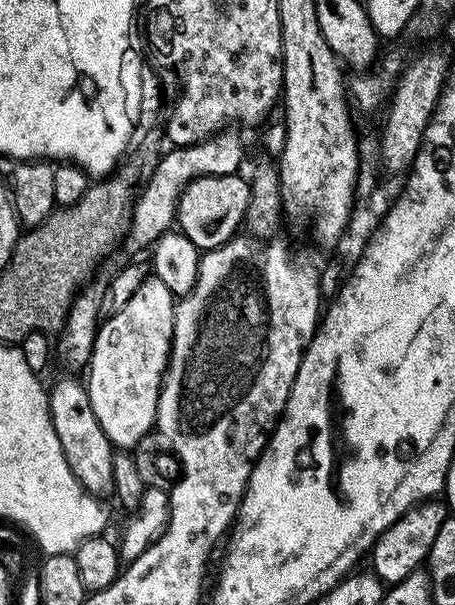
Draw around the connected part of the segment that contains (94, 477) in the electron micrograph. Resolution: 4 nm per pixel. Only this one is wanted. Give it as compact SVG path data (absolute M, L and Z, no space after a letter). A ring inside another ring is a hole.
M66 376L48 388L50 397L50 417L56 430L56 438L60 438L60 446L64 450L64 458L72 470L72 474L80 482L86 492L99 498L109 497L114 490L114 454L115 447L110 439L100 430L100 422L96 422L96 414L92 410L90 393L87 385L72 377Z

